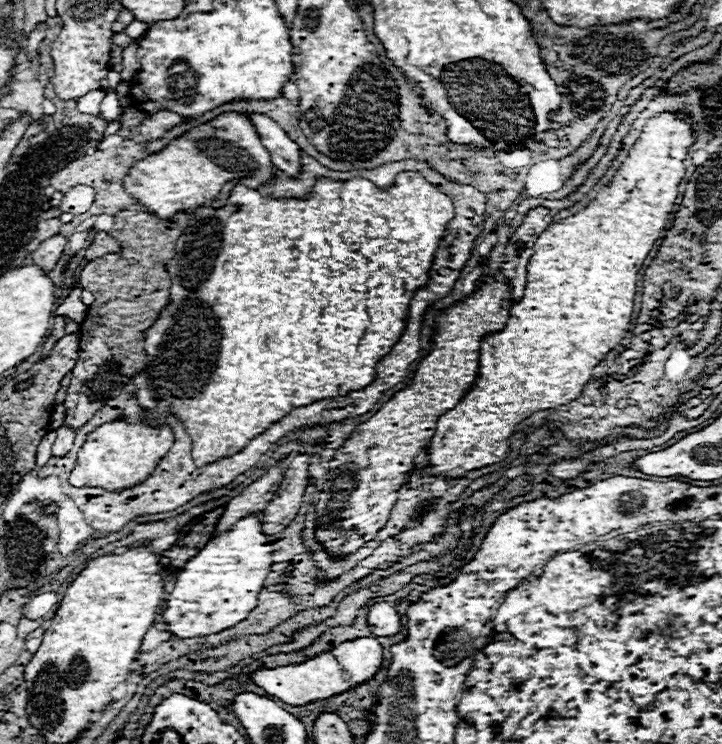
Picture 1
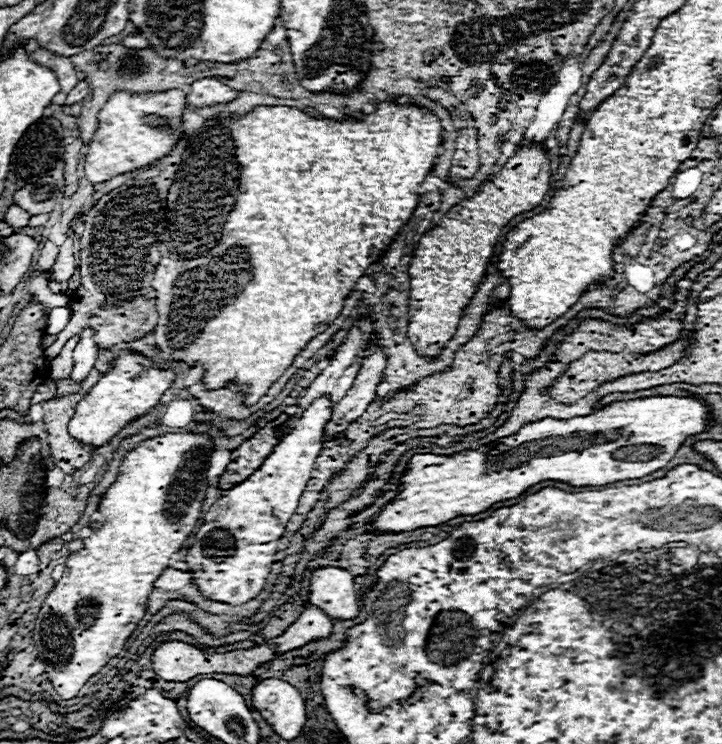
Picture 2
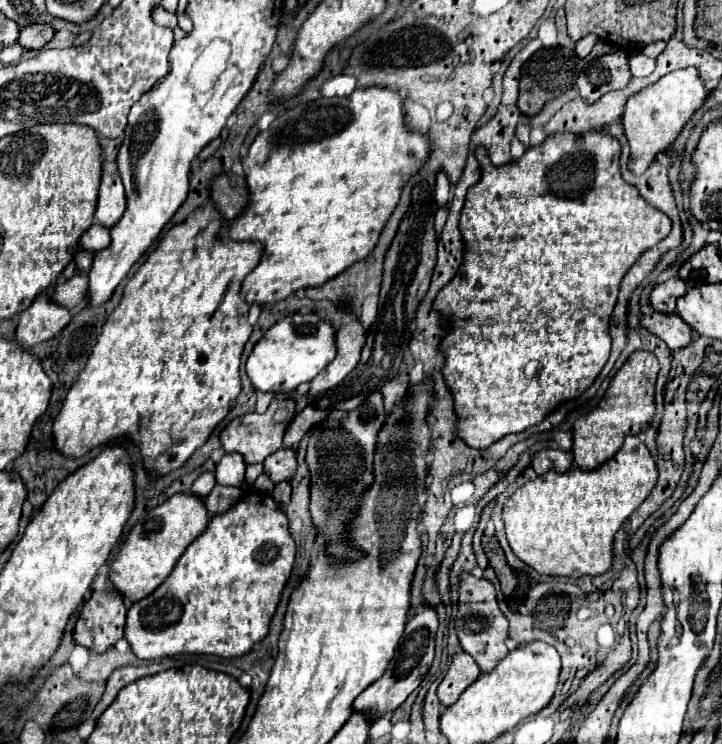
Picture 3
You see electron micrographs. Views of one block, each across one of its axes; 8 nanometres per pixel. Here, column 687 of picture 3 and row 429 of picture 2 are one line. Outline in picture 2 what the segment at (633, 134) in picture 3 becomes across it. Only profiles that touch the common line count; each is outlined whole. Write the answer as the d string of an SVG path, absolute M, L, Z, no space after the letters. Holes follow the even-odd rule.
M122 352L108 374L90 390L90 394L78 404L74 414L74 434L80 444L98 448L108 444L124 426L136 418L152 412L162 394L170 388L170 374L156 370L154 364L136 352Z

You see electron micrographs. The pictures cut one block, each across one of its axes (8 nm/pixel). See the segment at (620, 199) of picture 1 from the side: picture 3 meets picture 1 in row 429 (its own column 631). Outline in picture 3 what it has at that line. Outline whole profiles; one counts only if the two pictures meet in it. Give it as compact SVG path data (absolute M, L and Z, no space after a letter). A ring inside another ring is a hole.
M628 436L612 460L592 472L576 466L564 474L546 472L516 490L504 506L510 548L538 574L566 578L606 574L614 560L614 534L648 498L656 480L656 462L638 436Z

